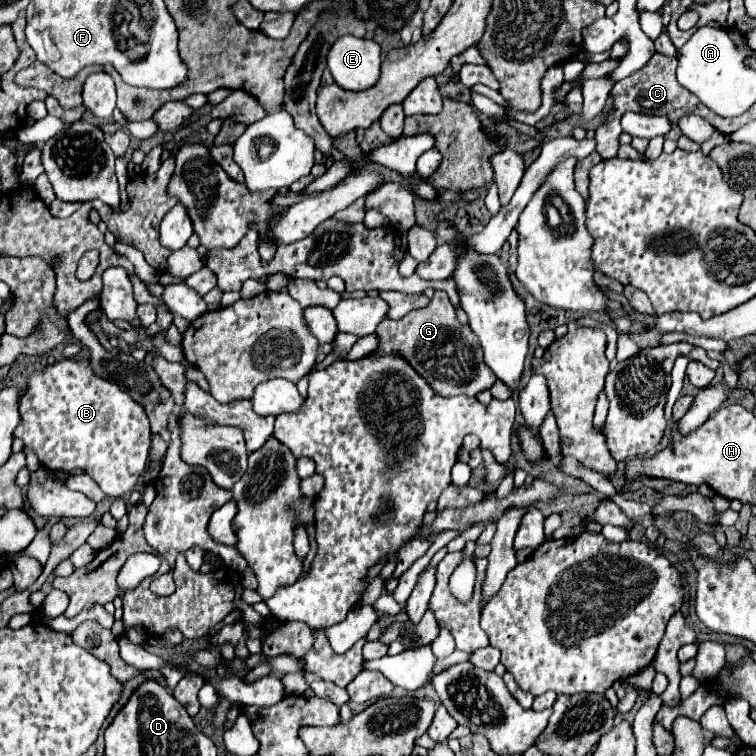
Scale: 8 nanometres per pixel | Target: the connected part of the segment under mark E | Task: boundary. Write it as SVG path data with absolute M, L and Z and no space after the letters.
M340 36L328 52L334 82L346 90L366 90L380 76L380 46L368 38Z

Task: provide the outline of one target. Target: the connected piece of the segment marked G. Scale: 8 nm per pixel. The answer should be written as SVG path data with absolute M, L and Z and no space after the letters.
M434 292L434 298L426 308L414 310L402 320L386 318L378 326L376 334L380 336L380 346L376 352L400 352L442 396L476 396L478 392L490 388L496 380L494 372L490 372L482 360L478 338L468 326L462 326L456 320L454 306L450 306L446 292Z

